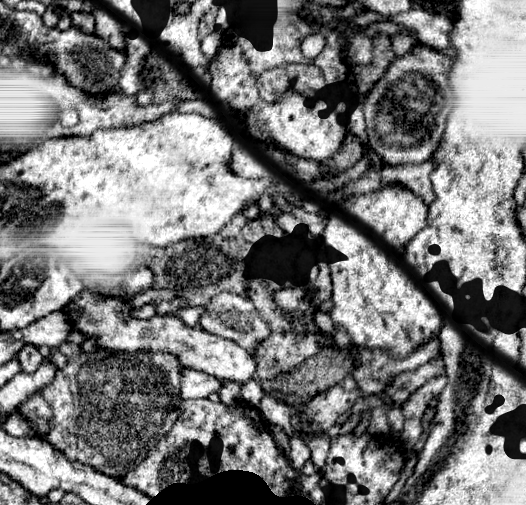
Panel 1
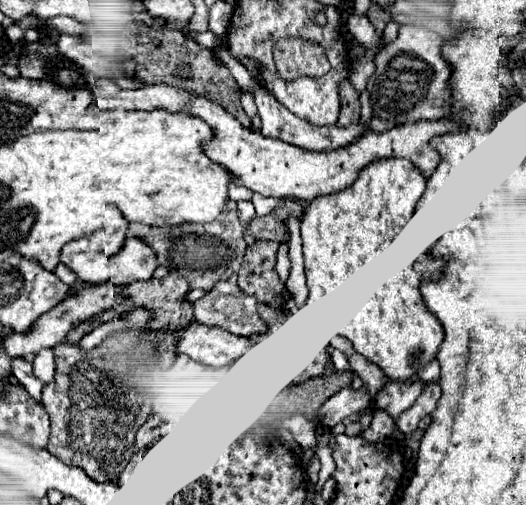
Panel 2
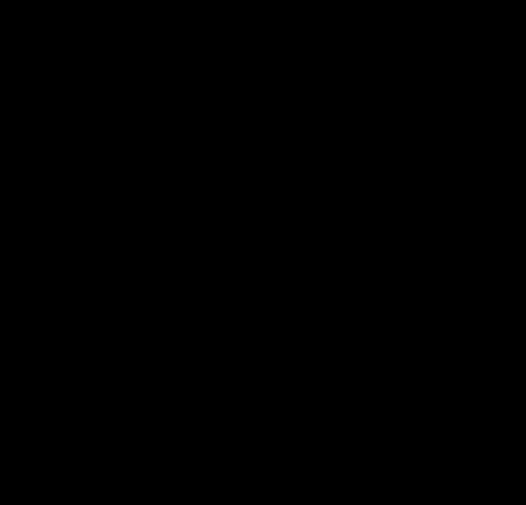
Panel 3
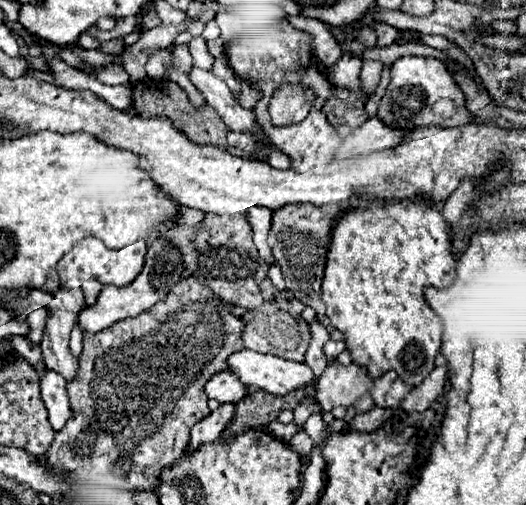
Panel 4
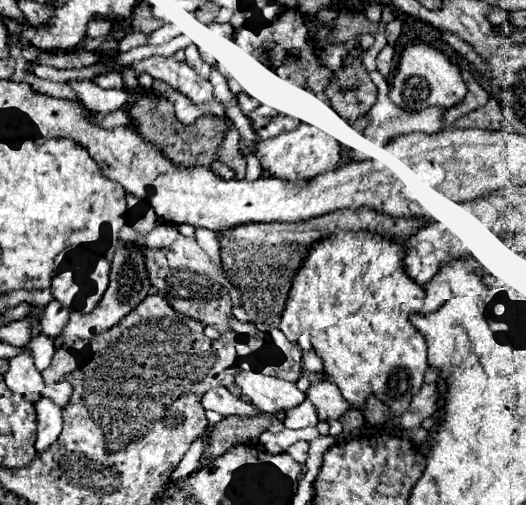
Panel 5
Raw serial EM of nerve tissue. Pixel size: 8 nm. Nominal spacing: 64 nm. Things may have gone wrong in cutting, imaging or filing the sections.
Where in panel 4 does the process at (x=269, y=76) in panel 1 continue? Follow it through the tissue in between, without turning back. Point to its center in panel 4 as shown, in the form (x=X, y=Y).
(x=291, y=104)

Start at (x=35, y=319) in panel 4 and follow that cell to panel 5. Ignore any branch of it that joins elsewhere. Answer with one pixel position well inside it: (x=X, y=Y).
(x=17, y=334)

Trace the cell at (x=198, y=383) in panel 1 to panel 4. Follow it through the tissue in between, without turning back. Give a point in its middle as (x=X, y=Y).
(x=227, y=388)

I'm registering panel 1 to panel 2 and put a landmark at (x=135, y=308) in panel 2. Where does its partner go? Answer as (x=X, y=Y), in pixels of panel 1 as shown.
(x=150, y=324)

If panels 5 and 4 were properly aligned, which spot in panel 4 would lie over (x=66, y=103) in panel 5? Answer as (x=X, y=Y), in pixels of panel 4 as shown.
(x=72, y=100)

